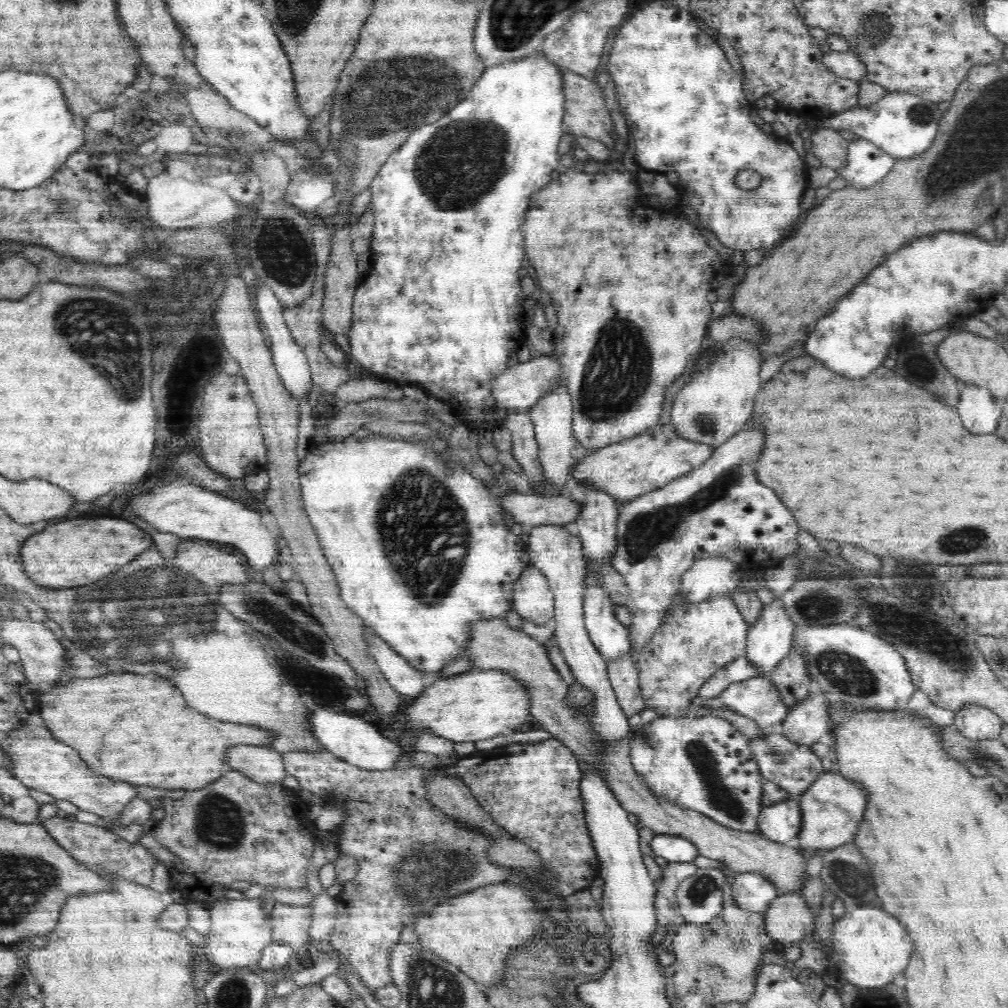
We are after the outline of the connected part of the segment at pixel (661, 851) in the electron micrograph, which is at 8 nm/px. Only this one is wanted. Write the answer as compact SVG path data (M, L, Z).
M654 835L650 841L654 856L662 856L668 863L690 862L698 856L693 842L678 835Z

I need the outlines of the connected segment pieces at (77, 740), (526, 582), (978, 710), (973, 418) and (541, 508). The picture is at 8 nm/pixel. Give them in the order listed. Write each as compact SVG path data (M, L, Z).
M108 673L96 678L74 678L70 682L57 682L53 688L37 696L36 717L56 740L80 752L86 764L110 778L124 782L148 784L158 788L184 788L198 790L226 774L226 752L236 744L271 746L278 734L262 727L228 724L206 718L186 704L182 694L162 676L140 676L138 673Z
M534 566L526 568L514 584L513 608L522 619L534 624L550 624L555 602L547 578Z
M966 704L954 711L953 727L961 731L968 740L996 740L1004 725L1001 718L987 708L977 704Z
M959 383L960 404L958 412L964 428L974 434L992 434L1000 424L1002 417L1001 401L987 389L975 384Z
M518 492L500 493L503 514L510 514L514 523L534 529L542 525L573 525L581 504L569 496L542 496Z

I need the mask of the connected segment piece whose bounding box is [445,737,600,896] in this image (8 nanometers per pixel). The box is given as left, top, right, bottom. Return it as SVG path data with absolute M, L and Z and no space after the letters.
M552 737L541 743L476 750L450 765L445 774L457 776L499 827L541 856L541 862L557 876L559 896L588 889L600 876L600 863L585 821L580 788L583 773L578 758L562 741Z

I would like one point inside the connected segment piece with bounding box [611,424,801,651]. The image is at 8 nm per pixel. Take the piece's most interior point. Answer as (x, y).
(719, 509)

